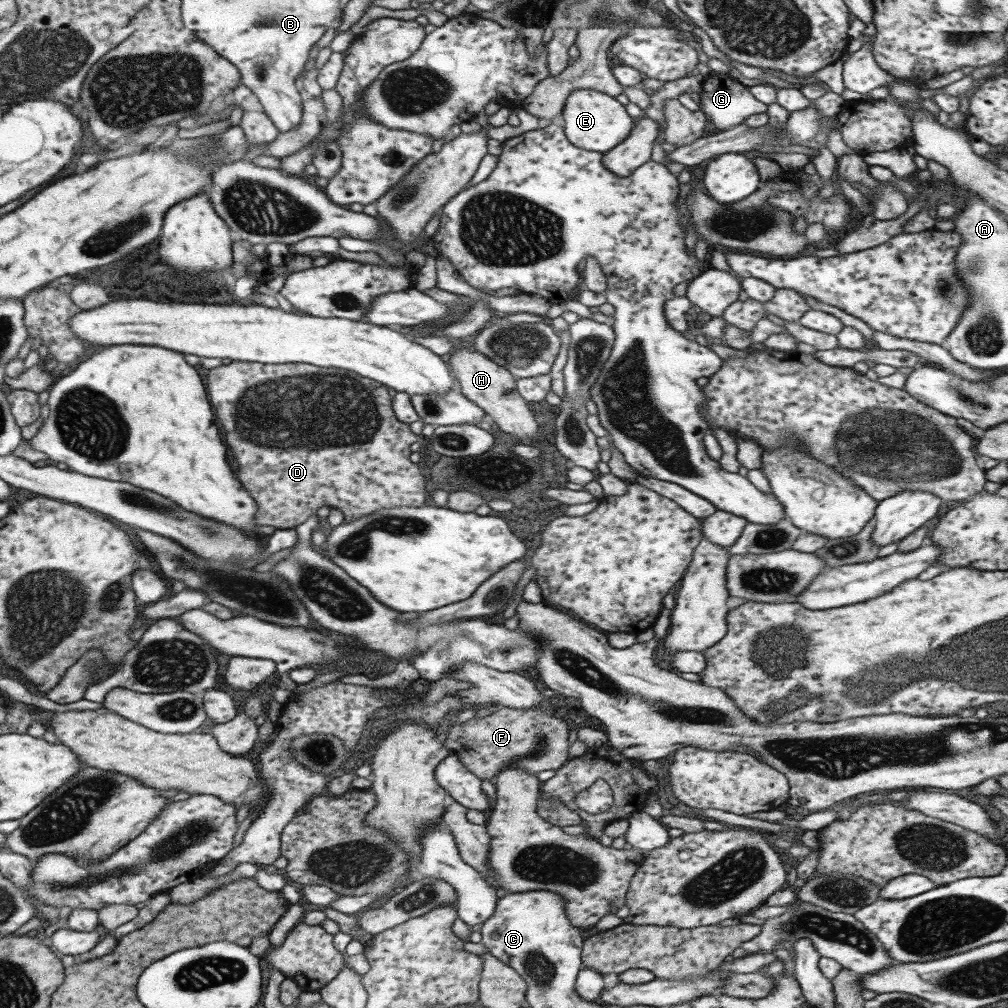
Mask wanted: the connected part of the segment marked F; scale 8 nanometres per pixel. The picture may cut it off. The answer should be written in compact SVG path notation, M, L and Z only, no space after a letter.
M550 704L534 708L509 708L503 706L483 718L469 719L463 724L450 724L442 743L451 755L455 755L477 778L488 779L494 784L494 776L500 768L511 765L521 767L532 775L543 770L556 771L567 757L568 728L555 717L557 708Z

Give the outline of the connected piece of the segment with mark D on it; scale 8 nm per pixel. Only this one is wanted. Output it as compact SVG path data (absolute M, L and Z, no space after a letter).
M231 360L228 364L208 370L205 388L207 388L207 398L211 402L213 414L219 422L219 426L223 428L225 444L237 462L237 481L241 483L241 487L247 491L249 497L255 501L257 508L255 525L272 526L280 530L294 530L299 524L309 519L321 506L327 506L329 511L338 510L343 516L343 523L349 523L365 515L371 515L381 508L395 508L396 506L417 508L425 502L425 480L419 474L417 464L409 462L411 454L409 446L417 440L417 435L411 432L408 424L396 420L392 411L392 398L387 393L387 387L382 384L339 367L321 368L313 366L311 363L263 364Z

